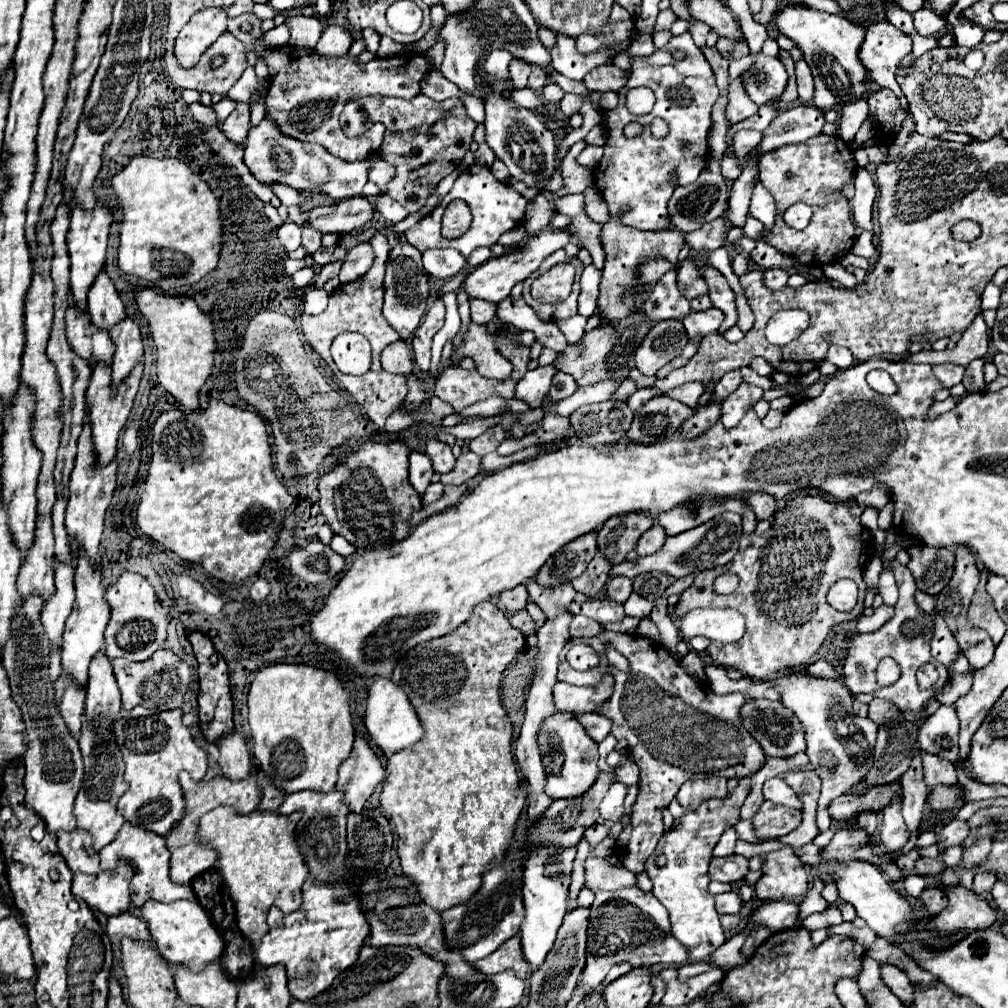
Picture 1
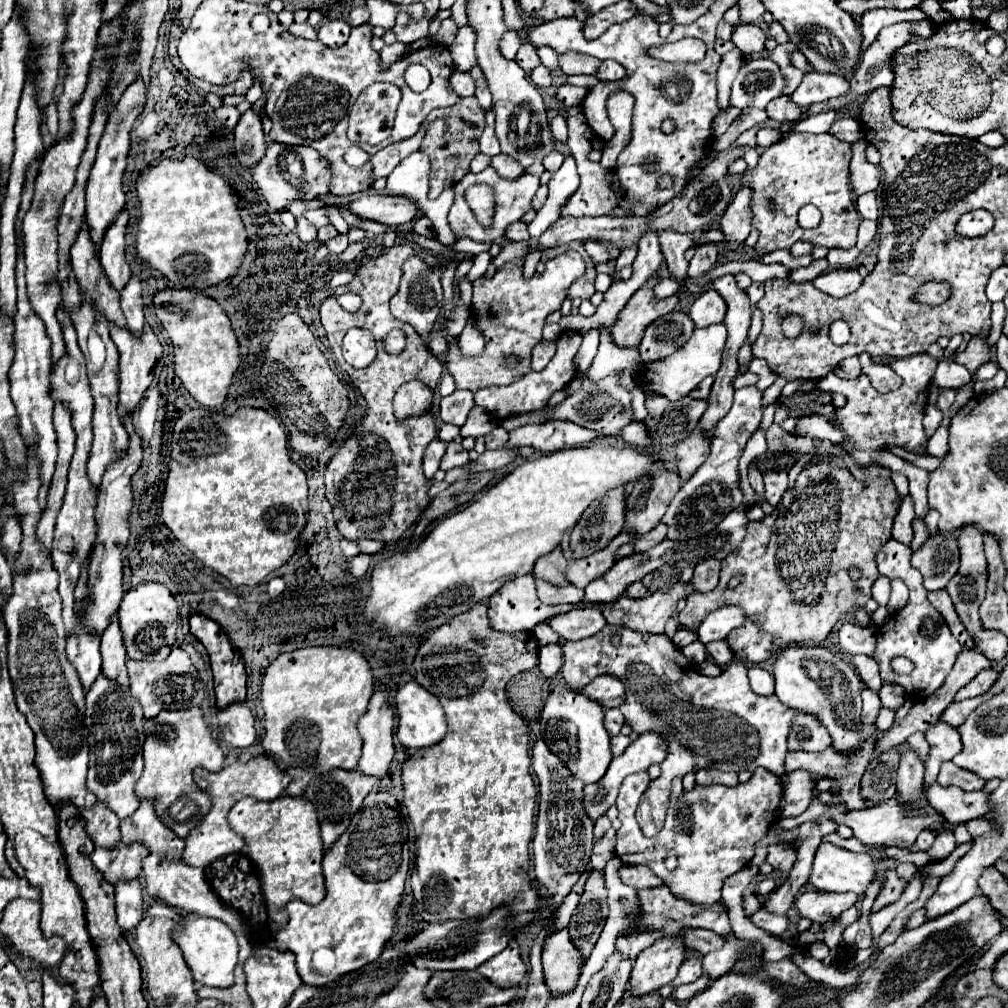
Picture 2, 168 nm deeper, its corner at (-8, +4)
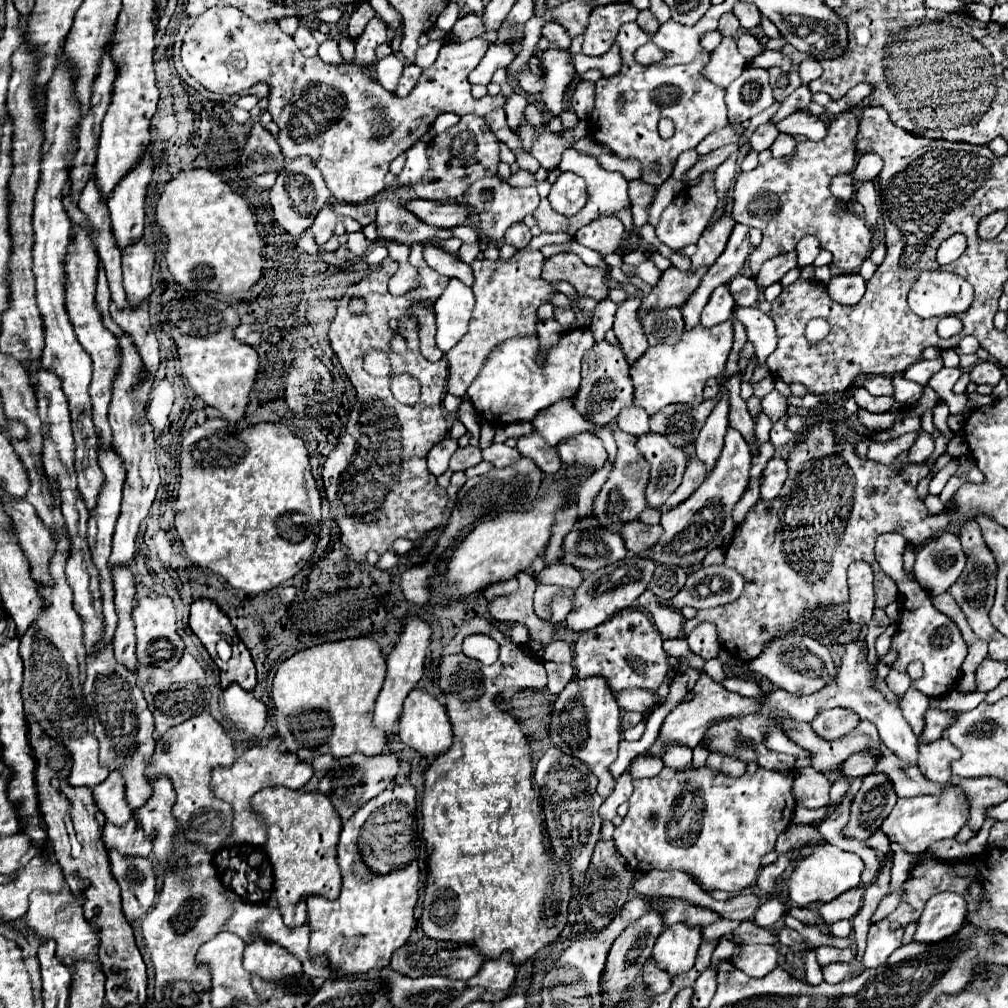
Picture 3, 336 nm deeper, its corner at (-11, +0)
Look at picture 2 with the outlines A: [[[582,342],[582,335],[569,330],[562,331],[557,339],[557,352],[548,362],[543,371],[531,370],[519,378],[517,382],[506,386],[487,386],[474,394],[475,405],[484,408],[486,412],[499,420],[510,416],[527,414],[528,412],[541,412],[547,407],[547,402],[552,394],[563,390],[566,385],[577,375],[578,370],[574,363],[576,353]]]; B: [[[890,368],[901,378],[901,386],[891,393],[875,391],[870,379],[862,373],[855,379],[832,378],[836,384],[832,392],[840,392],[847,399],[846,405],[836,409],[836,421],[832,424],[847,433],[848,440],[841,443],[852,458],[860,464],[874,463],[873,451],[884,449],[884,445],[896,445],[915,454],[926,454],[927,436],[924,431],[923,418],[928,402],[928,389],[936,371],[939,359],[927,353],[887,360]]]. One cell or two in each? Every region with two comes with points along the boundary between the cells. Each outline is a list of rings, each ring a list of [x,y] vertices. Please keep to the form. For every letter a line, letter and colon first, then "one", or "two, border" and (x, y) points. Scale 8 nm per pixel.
A: one
B: one

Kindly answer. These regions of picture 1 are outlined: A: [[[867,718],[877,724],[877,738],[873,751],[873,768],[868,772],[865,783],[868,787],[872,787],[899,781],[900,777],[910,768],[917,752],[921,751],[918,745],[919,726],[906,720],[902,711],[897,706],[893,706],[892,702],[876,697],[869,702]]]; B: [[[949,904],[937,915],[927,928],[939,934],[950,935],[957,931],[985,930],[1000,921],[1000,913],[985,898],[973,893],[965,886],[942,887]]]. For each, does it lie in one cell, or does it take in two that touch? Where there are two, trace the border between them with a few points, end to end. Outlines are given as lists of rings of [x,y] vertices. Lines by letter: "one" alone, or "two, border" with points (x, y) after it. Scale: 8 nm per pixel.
A: one
B: one

